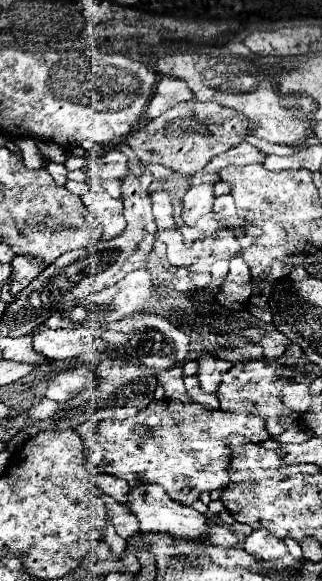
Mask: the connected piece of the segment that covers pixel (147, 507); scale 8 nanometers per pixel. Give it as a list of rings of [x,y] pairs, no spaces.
[[[158,485],[138,487],[138,489],[130,491],[126,505],[138,517],[140,529],[146,533],[168,533],[168,535],[182,537],[182,539],[204,539],[204,541],[210,541],[212,545],[218,545],[218,547],[240,547],[240,539],[236,537],[236,533],[232,529],[214,523],[208,515],[198,513],[194,507],[172,501],[164,493],[164,489]]]

